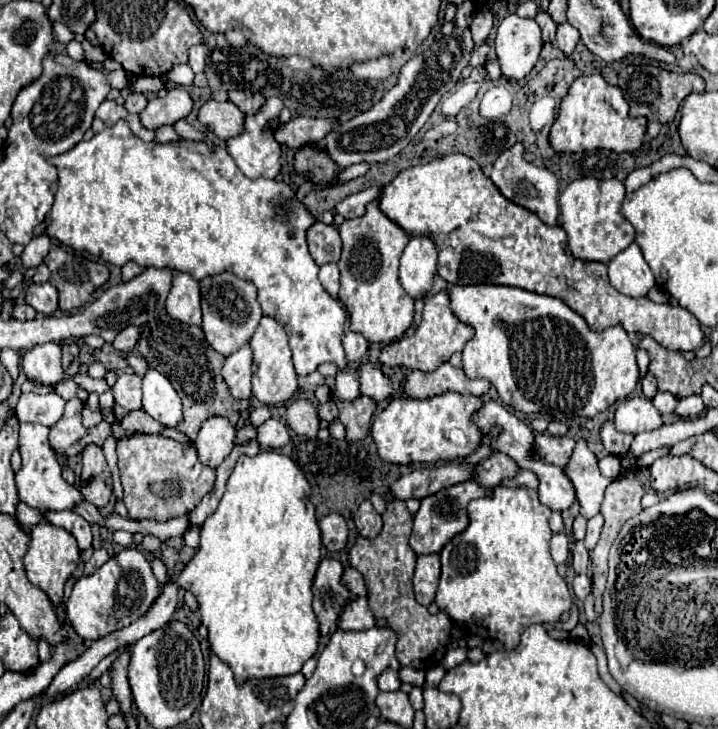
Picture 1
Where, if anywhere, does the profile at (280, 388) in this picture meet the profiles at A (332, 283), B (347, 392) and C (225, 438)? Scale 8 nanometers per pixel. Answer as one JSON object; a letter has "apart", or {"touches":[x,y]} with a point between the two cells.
{"A":"apart","B":"apart","C":"apart"}

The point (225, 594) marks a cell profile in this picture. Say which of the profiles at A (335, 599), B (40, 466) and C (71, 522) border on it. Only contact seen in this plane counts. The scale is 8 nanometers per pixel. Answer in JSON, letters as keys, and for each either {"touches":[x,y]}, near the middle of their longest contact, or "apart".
{"A":{"touches":[312,597]},"B":"apart","C":"apart"}

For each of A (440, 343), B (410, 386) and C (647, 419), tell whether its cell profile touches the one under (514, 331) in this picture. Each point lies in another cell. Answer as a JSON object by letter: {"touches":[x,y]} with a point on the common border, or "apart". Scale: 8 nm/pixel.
{"A":{"touches":[461,320]},"B":{"touches":[475,378]},"C":{"touches":[621,400]}}

